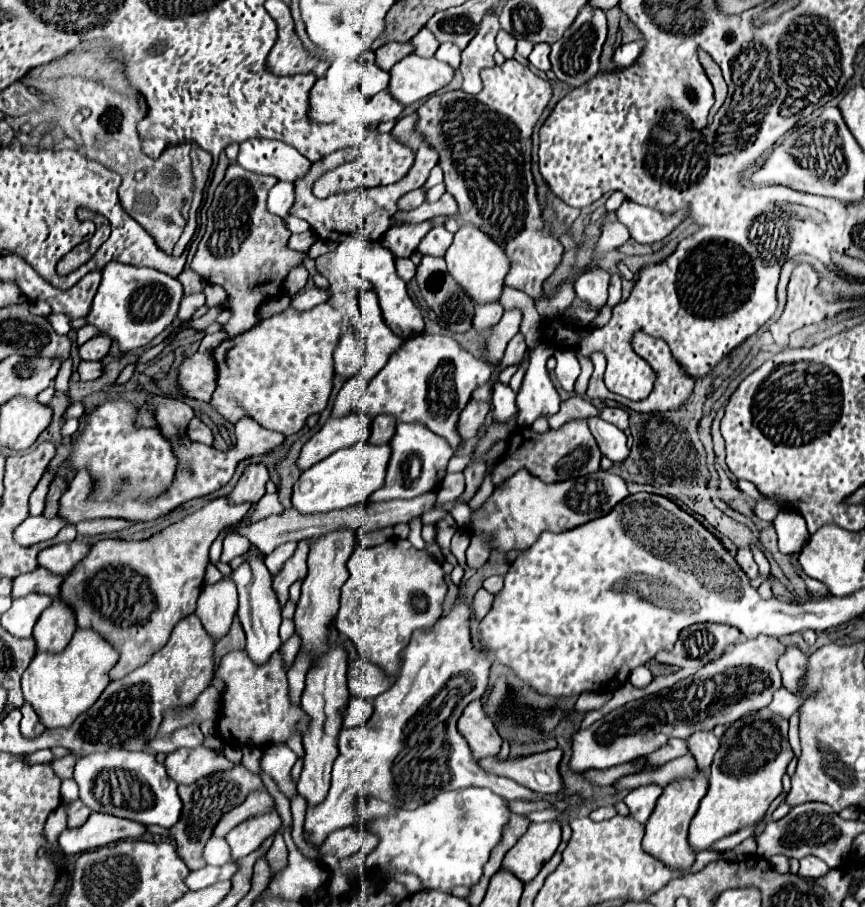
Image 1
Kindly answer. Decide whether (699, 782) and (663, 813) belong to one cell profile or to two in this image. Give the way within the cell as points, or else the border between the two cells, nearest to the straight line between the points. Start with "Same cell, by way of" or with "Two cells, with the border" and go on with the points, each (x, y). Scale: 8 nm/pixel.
Same cell, by way of (693, 797)

